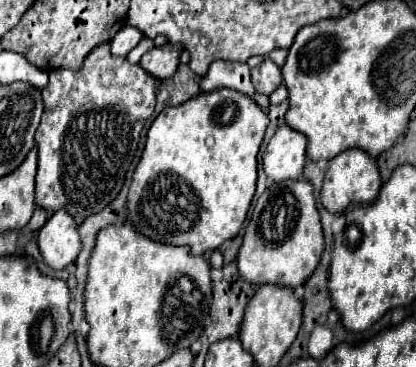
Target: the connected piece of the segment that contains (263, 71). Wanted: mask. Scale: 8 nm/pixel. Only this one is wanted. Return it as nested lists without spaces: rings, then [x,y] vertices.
[[[265,58],[261,62],[261,66],[251,70],[251,80],[253,80],[253,86],[257,92],[271,94],[283,82],[281,68],[271,58]]]

